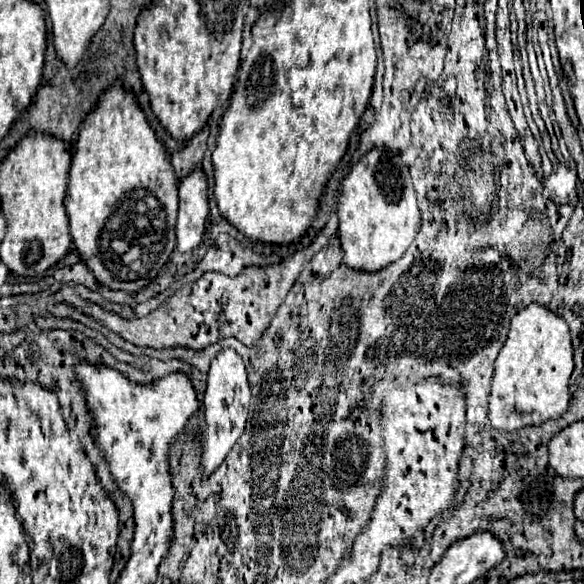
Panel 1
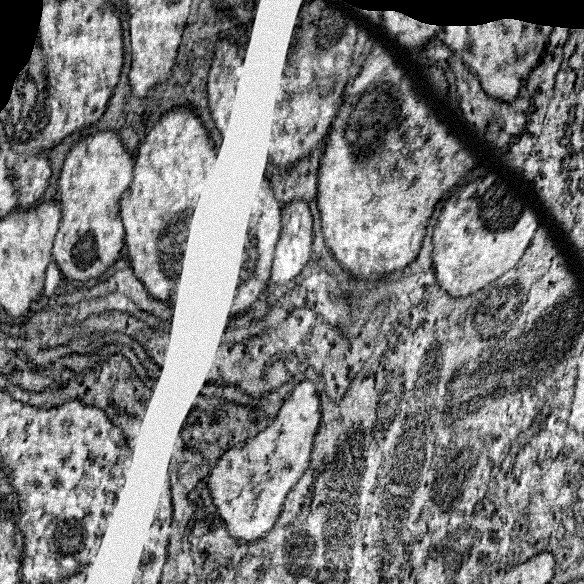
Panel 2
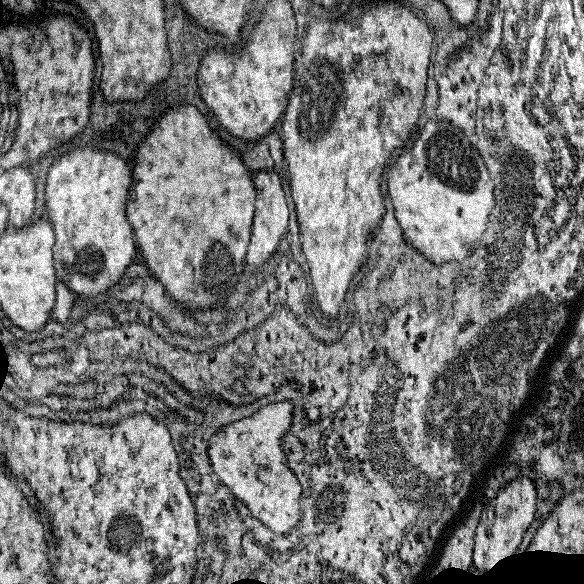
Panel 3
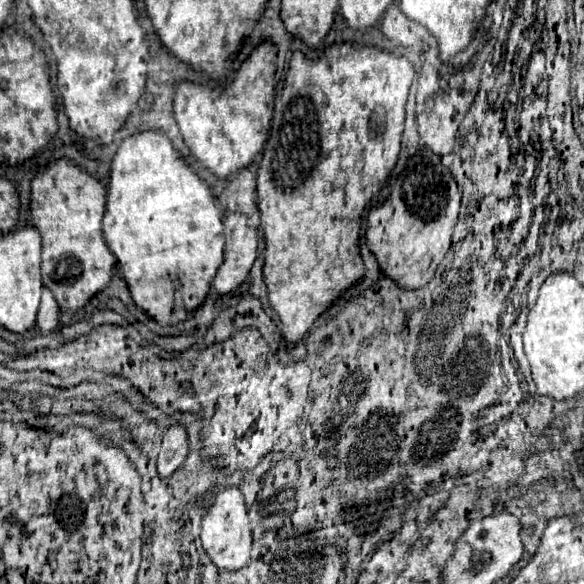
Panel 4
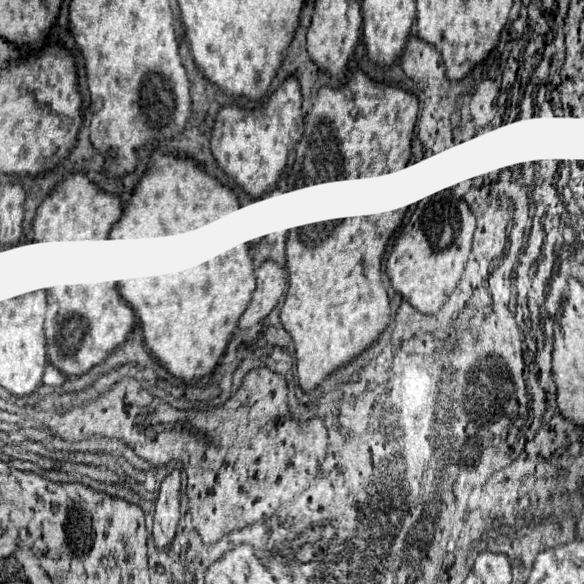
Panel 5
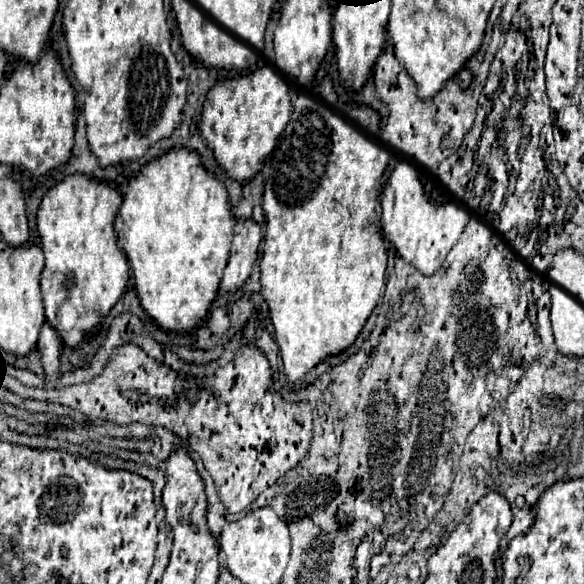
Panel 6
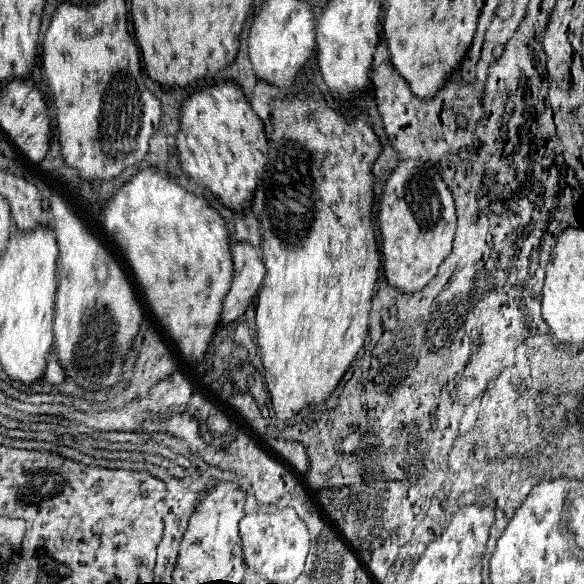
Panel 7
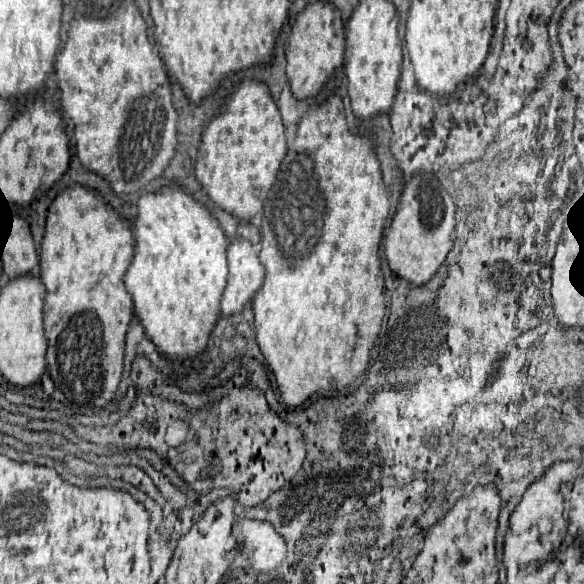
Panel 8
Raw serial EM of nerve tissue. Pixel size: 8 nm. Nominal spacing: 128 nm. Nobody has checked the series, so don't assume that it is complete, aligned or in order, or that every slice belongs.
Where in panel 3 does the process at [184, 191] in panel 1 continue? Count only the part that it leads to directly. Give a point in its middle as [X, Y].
[272, 222]

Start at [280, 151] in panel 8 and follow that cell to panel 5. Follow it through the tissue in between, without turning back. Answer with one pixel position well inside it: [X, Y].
[254, 146]

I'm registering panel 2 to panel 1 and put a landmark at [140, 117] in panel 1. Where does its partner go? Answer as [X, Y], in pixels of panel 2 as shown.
[201, 120]

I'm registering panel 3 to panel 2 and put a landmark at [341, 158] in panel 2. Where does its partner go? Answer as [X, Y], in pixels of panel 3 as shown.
[302, 117]

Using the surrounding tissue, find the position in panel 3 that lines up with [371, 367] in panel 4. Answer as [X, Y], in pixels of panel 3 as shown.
[417, 359]

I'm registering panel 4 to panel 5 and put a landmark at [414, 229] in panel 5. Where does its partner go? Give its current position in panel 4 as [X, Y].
[399, 199]

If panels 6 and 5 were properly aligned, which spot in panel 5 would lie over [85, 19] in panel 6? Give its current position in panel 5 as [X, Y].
[92, 35]

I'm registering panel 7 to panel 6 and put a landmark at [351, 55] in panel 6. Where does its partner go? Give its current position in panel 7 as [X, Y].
[336, 48]

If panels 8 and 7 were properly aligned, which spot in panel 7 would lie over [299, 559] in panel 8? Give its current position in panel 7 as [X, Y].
[317, 550]

